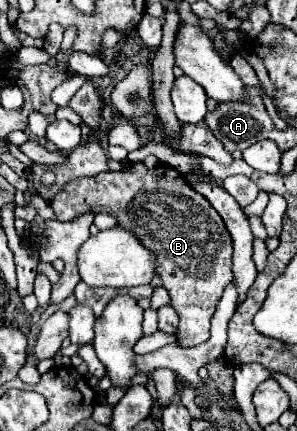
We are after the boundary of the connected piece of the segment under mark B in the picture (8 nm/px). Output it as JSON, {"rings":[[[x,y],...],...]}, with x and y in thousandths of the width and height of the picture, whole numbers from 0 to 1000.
{"rings":[[[428,381],[401,399],[340,399],[313,413],[253,413],[226,422],[178,459],[172,483],[199,515],[239,515],[293,492],[313,497],[347,492],[380,501],[394,510],[394,524],[448,538],[448,548],[461,548],[475,566],[495,580],[515,580],[515,589],[529,594],[522,631],[542,645],[549,668],[576,687],[576,710],[603,729],[603,761],[596,761],[603,798],[663,803],[704,784],[704,752],[724,710],[758,664],[785,650],[785,631],[778,631],[785,552],[737,492],[704,473],[704,464],[690,464],[690,455],[677,455],[630,427],[623,408],[609,408],[589,390],[556,381],[535,381],[515,394],[488,390],[481,381]]]}

